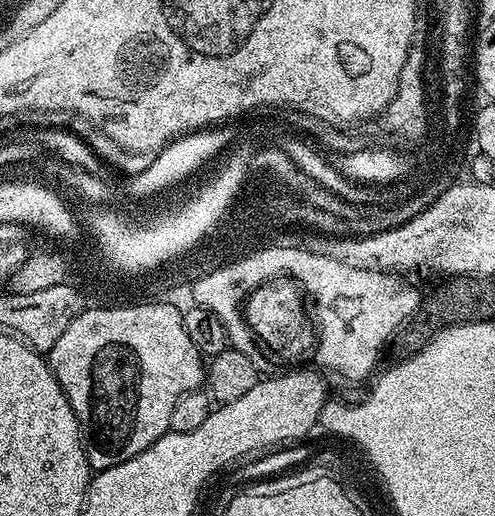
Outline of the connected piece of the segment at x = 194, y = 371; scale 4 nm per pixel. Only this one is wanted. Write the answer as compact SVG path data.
M156 302L127 304L124 307L86 307L85 311L74 318L71 322L71 326L67 326L67 330L63 330L63 335L60 336L59 342L55 342L55 346L47 354L49 367L53 369L59 386L65 391L65 396L69 399L71 410L75 414L75 418L81 427L85 456L89 460L90 469L100 470L110 468L119 462L127 462L131 458L135 458L135 454L147 450L147 446L154 444L160 436L165 435L165 433L169 431L171 410L175 410L175 402L179 402L179 398L183 394L198 391L198 389L202 387L203 381L206 379L207 368L203 363L201 352L195 350L195 342L191 342L191 338L187 336L187 330L183 330L183 326L177 323L177 318L181 314L181 308L172 302L166 302L166 304L155 303Z

